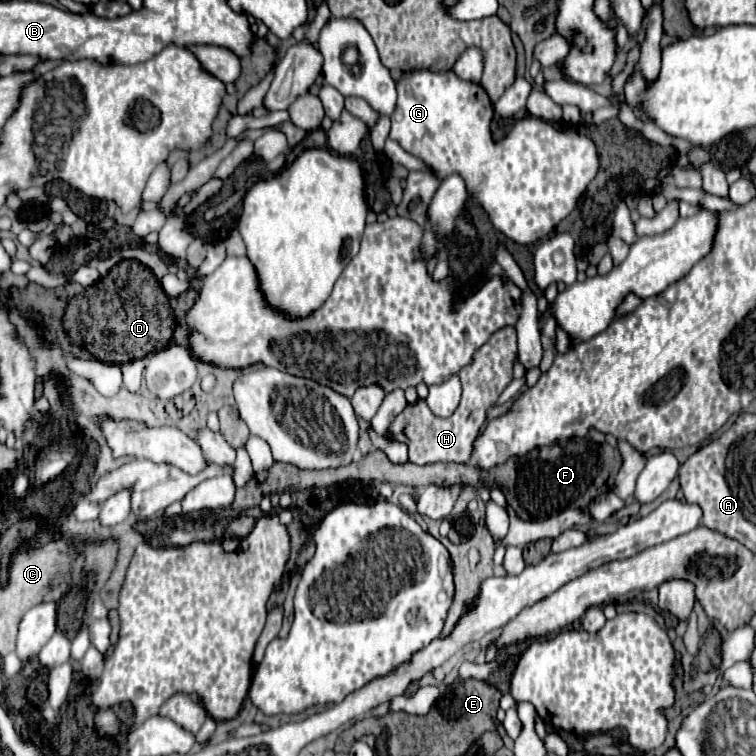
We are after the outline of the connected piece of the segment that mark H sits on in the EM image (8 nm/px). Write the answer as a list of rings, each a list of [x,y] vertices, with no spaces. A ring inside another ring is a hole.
[[[504,327],[496,333],[490,335],[490,339],[474,353],[472,363],[462,367],[460,377],[462,377],[462,403],[454,411],[450,419],[436,417],[428,405],[420,399],[414,405],[408,405],[392,423],[388,437],[398,439],[408,445],[410,449],[410,461],[418,465],[426,463],[468,463],[470,461],[470,451],[472,443],[482,429],[486,421],[486,409],[496,403],[500,393],[506,389],[506,385],[512,379],[512,363],[516,359],[518,345],[516,345],[516,329],[514,327]]]

